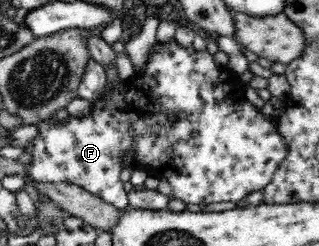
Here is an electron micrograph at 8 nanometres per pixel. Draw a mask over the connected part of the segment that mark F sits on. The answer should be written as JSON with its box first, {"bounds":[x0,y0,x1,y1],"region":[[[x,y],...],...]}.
{"bounds":[25,39,288,210],"region":[[[170,39],[170,43],[154,43],[152,51],[148,56],[145,66],[137,71],[134,77],[131,77],[127,82],[116,81],[114,83],[111,95],[106,99],[104,95],[93,97],[92,110],[89,116],[68,116],[63,122],[58,122],[54,118],[42,120],[37,123],[38,133],[32,140],[29,151],[32,159],[25,165],[27,177],[31,177],[33,181],[38,183],[58,183],[58,181],[67,181],[74,185],[79,185],[82,189],[89,191],[92,195],[96,195],[100,199],[115,205],[124,210],[128,207],[127,192],[123,188],[123,182],[120,180],[120,171],[124,169],[122,157],[126,151],[133,151],[133,157],[137,161],[137,169],[146,171],[147,175],[153,178],[165,179],[171,185],[171,195],[176,199],[181,199],[184,203],[209,204],[218,203],[220,201],[240,201],[246,198],[254,191],[262,191],[272,181],[274,171],[278,169],[280,163],[284,161],[288,155],[288,144],[282,138],[278,128],[276,128],[276,119],[273,116],[267,117],[258,110],[258,107],[250,104],[245,96],[245,83],[240,79],[238,72],[232,71],[230,66],[223,66],[214,60],[213,51],[196,51],[194,47],[180,47],[176,43],[176,39]]]}

